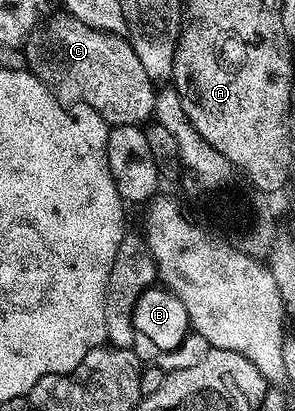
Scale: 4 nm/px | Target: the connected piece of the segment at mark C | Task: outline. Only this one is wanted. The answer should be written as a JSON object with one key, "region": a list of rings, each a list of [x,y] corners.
{"region":[[[62,18],[53,20],[48,31],[40,30],[27,40],[25,54],[28,68],[60,100],[92,107],[111,127],[146,124],[155,114],[157,87],[149,73],[145,73],[130,42],[118,35],[93,29],[76,19]]]}

